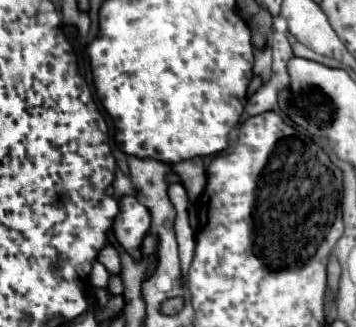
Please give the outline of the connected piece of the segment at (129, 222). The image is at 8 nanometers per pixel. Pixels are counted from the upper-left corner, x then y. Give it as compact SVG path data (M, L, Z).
M133 194L121 196L117 204L119 214L111 226L111 232L125 252L129 252L135 260L141 260L141 242L149 232L151 214Z

